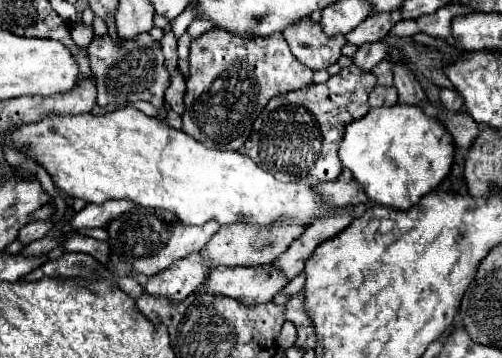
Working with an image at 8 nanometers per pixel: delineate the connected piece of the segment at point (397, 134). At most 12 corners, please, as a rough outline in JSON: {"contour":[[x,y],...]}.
{"contour":[[420,106],[372,108],[338,152],[374,202],[408,210],[454,140]]}

